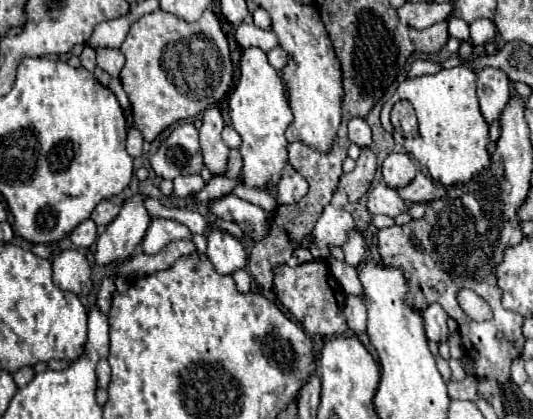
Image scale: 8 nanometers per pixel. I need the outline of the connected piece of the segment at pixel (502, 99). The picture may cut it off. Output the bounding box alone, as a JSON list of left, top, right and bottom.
[478,67,510,123]

